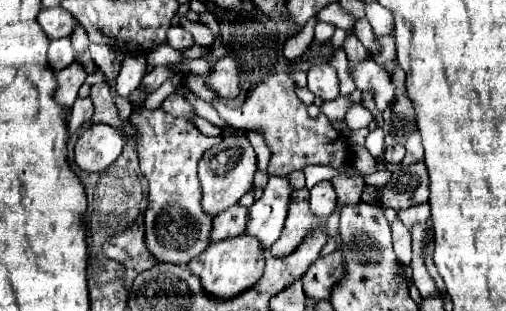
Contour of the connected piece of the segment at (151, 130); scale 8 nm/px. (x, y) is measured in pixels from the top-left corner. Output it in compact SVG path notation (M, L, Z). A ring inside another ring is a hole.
M140 110L134 112L128 120L134 128L138 128L136 134L136 152L138 152L138 160L140 160L140 170L146 176L148 184L150 184L150 194L148 194L148 210L144 216L144 224L146 224L146 246L152 252L152 256L156 256L156 262L168 262L168 264L178 264L184 266L190 260L194 260L194 256L202 254L206 250L206 246L210 246L210 224L214 222L214 216L202 212L202 186L198 180L198 160L202 158L202 154L206 150L210 150L214 144L220 144L222 136L216 138L208 138L204 136L194 124L174 118L172 114L164 112L164 110ZM160 240L190 240L190 244L180 250L174 246L164 246L160 244Z

